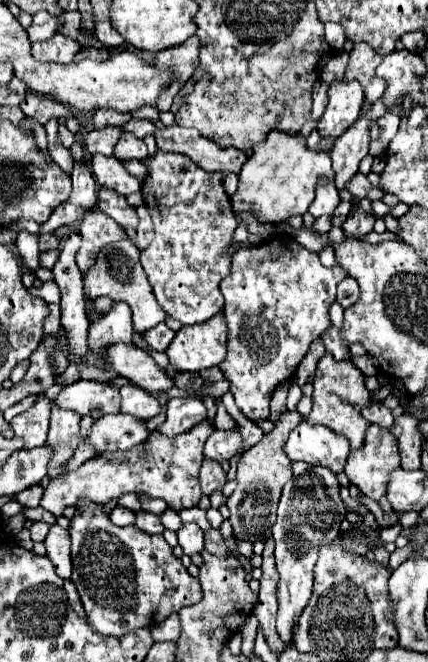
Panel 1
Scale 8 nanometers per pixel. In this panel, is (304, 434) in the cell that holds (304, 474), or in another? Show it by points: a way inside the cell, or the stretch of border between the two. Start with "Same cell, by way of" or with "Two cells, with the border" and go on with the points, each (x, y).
Two cells, with the border (292, 462), (303, 462), (312, 466), (326, 467), (327, 469), (330, 469), (333, 473), (337, 474)

